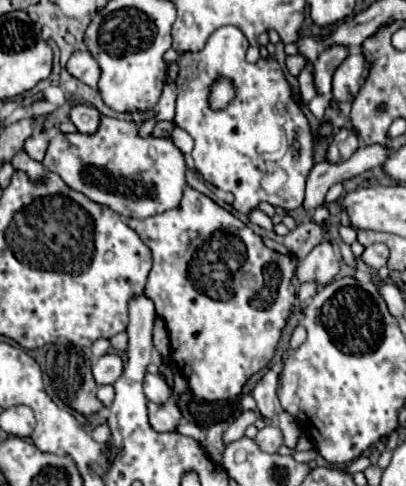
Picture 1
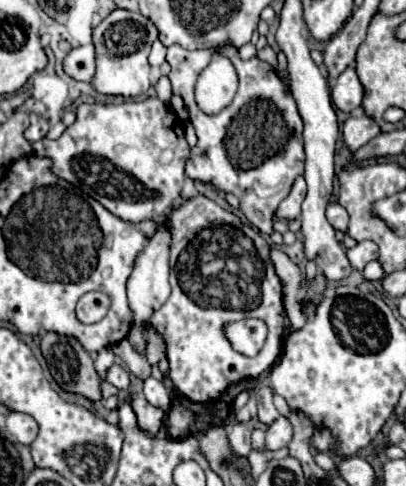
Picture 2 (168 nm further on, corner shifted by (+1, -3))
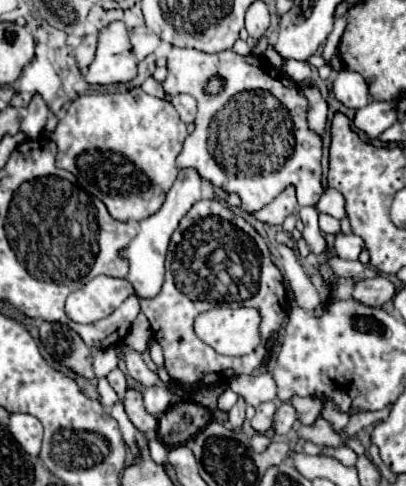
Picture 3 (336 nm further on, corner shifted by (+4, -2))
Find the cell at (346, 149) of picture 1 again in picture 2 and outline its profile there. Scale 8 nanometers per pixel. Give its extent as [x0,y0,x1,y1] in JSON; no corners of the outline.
[343,115,381,151]

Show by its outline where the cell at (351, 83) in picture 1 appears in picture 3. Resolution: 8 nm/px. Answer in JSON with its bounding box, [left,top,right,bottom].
[332,70,370,108]

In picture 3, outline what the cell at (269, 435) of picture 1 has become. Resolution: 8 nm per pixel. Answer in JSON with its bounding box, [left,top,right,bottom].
[272,402,296,436]

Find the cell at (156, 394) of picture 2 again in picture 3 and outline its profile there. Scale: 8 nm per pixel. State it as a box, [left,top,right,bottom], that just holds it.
[144,386,170,416]

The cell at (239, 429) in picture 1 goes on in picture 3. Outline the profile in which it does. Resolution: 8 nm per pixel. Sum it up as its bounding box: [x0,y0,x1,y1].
[230,372,276,406]

